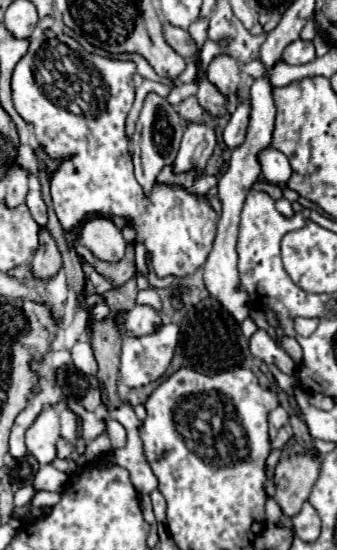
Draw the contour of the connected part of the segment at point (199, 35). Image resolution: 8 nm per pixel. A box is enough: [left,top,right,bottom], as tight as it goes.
[188,20,208,48]

